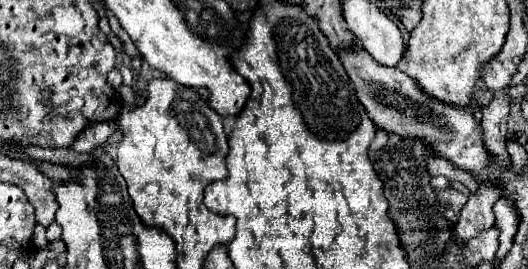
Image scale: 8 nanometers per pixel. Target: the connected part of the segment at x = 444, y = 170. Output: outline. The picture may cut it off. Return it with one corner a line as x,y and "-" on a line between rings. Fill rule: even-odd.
429,158
427,160
427,168
429,168
431,176
445,176
449,180
459,180
471,192
475,190
475,176
471,172
467,172
467,170
461,170
461,168
453,166
453,162
449,162
445,158

